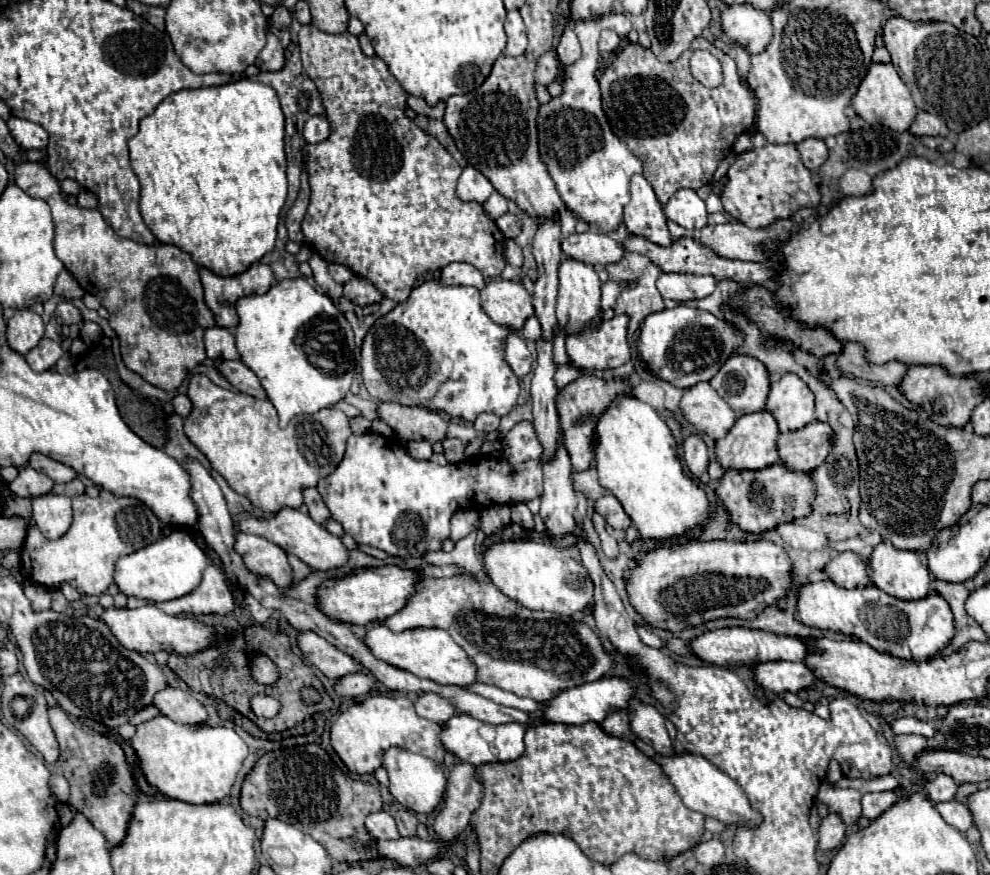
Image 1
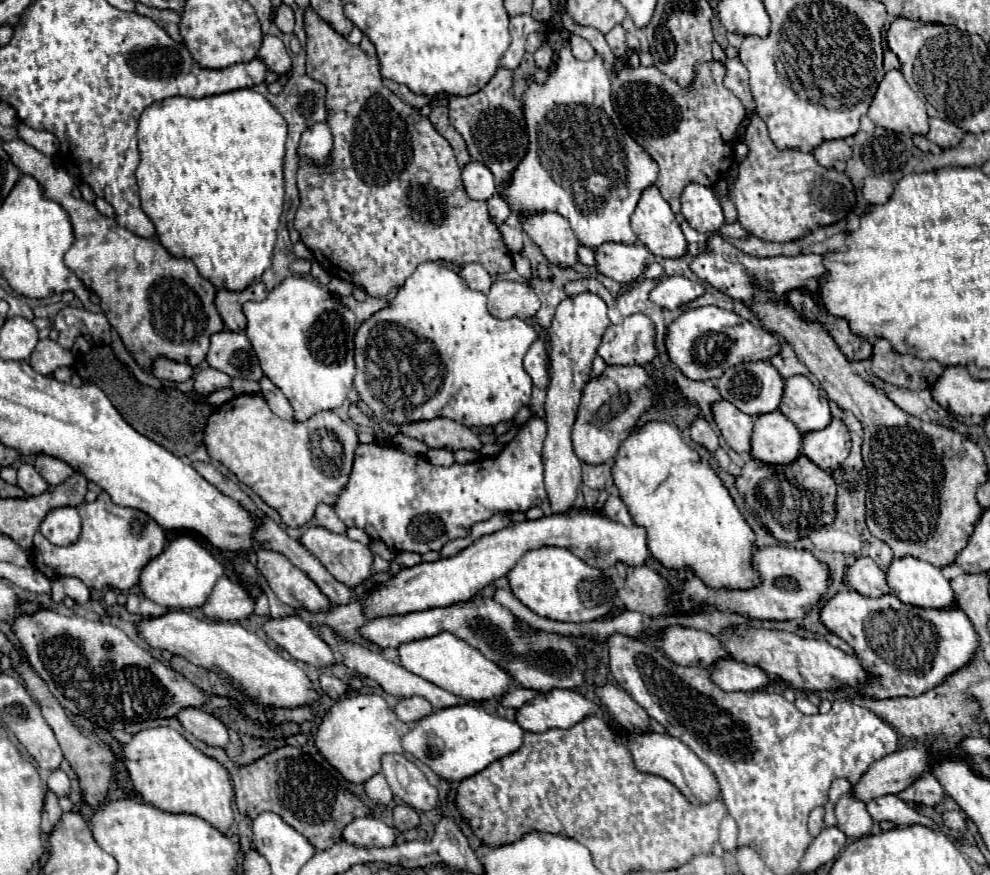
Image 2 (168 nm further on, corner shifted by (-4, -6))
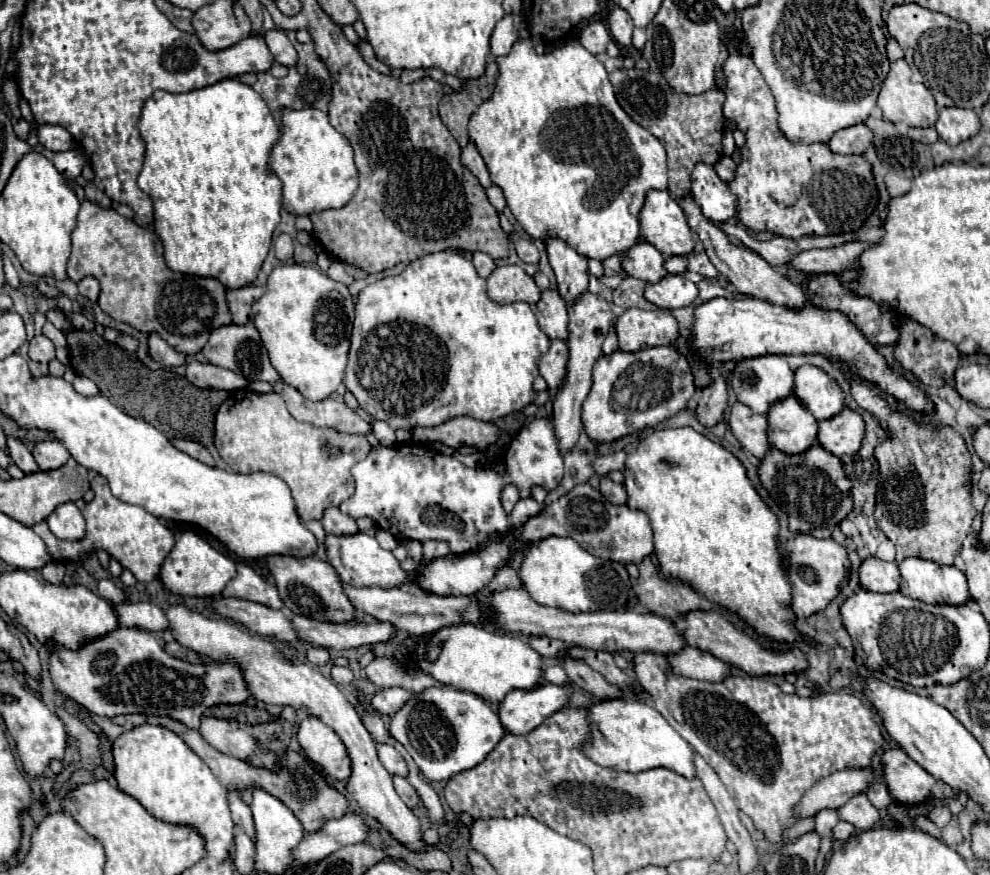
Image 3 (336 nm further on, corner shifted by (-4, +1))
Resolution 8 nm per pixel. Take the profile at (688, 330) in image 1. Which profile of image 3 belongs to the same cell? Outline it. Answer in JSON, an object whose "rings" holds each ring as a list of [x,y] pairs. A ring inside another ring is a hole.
{"rings":[[[755,297],[743,299],[711,299],[695,309],[693,323],[693,351],[697,351],[705,361],[741,361],[761,355],[825,355],[833,361],[847,363],[849,369],[859,375],[863,381],[877,385],[887,395],[895,397],[899,403],[905,403],[915,413],[931,415],[935,411],[933,401],[927,393],[913,381],[909,381],[903,373],[893,371],[885,357],[871,345],[865,335],[851,323],[851,319],[835,309],[821,309],[815,305],[807,305],[799,311],[775,305]]]}

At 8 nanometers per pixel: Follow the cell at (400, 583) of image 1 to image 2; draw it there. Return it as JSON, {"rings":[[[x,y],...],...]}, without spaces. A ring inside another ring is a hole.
{"rings":[[[573,508],[565,514],[551,514],[539,520],[511,522],[503,530],[481,536],[457,556],[441,558],[437,562],[421,562],[411,568],[401,568],[385,584],[369,592],[369,596],[363,600],[363,614],[373,620],[381,616],[403,616],[435,606],[451,606],[455,602],[465,602],[473,598],[483,586],[491,584],[497,578],[503,578],[525,552],[543,546],[569,548],[577,558],[581,558],[593,568],[609,568],[615,562],[639,566],[649,556],[643,528],[623,526],[619,522],[607,520],[607,516],[603,514]]]}

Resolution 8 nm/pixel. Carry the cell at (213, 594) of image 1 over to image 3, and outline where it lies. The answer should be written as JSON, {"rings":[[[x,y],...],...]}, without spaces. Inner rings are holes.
{"rings":[[[239,565],[237,577],[229,581],[229,585],[223,591],[225,597],[239,597],[247,601],[255,601],[261,605],[267,605],[271,609],[283,609],[283,601],[279,599],[277,587],[267,583],[261,575],[257,575],[251,567]]]}

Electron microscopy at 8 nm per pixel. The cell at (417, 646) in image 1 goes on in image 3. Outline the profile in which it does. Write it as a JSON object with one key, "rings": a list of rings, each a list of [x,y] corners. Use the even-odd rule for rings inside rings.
{"rings":[[[461,623],[439,629],[431,637],[431,643],[443,645],[441,655],[431,663],[425,659],[425,649],[419,647],[415,651],[419,669],[433,675],[439,683],[471,691],[489,703],[501,703],[513,689],[535,689],[543,679],[545,659],[527,643],[525,637],[513,633],[493,633],[471,623]]]}

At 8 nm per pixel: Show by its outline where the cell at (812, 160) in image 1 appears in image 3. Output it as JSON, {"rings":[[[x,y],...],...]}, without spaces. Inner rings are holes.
{"rings":[[[859,123],[837,131],[829,141],[829,147],[835,153],[843,153],[843,155],[863,155],[871,145],[873,137],[875,137],[873,131],[865,123]]]}

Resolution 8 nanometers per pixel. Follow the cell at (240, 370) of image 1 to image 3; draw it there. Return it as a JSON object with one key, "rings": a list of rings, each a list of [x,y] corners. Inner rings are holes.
{"rings":[[[287,385],[283,389],[283,399],[287,401],[289,413],[297,421],[305,421],[315,427],[331,427],[335,431],[355,433],[355,435],[365,435],[371,431],[371,423],[367,423],[353,409],[349,409],[341,401],[335,401],[333,397],[311,401],[305,399],[297,389]]]}

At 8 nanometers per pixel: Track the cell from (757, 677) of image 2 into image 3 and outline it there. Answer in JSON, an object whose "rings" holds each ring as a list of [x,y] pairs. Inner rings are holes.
{"rings":[[[683,647],[677,653],[667,655],[667,663],[673,673],[689,677],[689,679],[703,679],[703,681],[721,681],[723,677],[731,675],[731,667],[711,653],[705,653],[695,647]]]}

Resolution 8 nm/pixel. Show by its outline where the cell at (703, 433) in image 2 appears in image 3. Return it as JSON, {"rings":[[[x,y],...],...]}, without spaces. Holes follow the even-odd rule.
{"rings":[[[719,375],[711,385],[701,391],[697,401],[697,417],[705,427],[713,427],[723,419],[723,411],[727,409],[727,381]]]}

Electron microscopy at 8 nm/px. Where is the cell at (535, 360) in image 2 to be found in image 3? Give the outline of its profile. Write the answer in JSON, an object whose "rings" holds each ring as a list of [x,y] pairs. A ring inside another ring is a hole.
{"rings":[[[553,341],[549,351],[539,361],[539,373],[545,377],[551,393],[555,393],[565,383],[567,359],[569,359],[567,343],[565,341]]]}

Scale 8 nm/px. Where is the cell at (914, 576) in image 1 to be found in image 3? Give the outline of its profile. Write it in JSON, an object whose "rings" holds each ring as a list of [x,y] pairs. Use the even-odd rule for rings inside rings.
{"rings":[[[919,557],[899,563],[901,593],[931,605],[965,605],[971,595],[967,577],[957,567],[941,567]]]}

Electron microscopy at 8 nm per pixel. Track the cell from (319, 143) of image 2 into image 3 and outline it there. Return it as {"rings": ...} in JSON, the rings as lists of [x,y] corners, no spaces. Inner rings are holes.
{"rings":[[[281,107],[281,137],[271,149],[269,155],[269,171],[273,171],[283,183],[283,209],[293,215],[313,215],[325,209],[345,207],[359,185],[359,171],[353,161],[353,147],[343,133],[339,133],[331,123],[329,115],[321,109],[289,109]]]}

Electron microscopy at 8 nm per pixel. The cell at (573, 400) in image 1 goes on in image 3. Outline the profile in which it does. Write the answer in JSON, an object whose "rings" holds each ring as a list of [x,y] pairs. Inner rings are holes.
{"rings":[[[651,347],[635,353],[615,351],[611,355],[603,355],[593,367],[593,387],[583,403],[583,427],[587,435],[599,443],[611,443],[643,427],[655,427],[657,423],[677,415],[679,411],[687,409],[689,399],[695,395],[693,373],[689,361],[673,347]]]}

